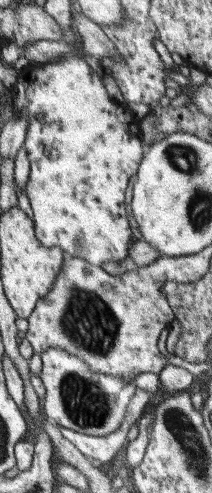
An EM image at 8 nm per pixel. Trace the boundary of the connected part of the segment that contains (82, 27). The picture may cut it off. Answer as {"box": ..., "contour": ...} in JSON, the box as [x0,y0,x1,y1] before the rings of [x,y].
{"box":[72,16,119,59],"contour":[[[73,16],[72,25],[80,33],[80,41],[83,44],[86,55],[96,56],[99,59],[107,56],[119,58],[119,52],[116,45],[106,36],[99,24],[92,22],[87,16]]]}

